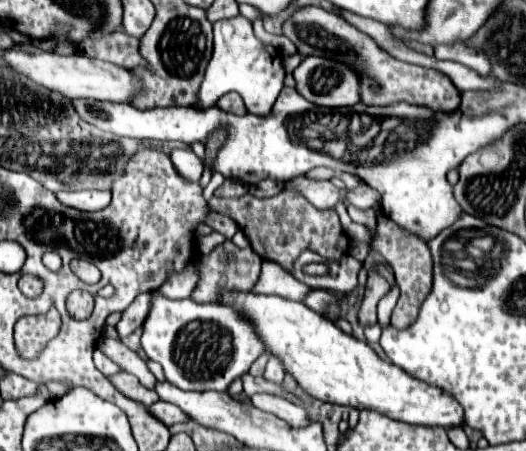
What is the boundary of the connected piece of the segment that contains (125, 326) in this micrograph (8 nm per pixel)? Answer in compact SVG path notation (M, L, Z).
M138 295L134 299L134 303L122 313L122 317L120 317L118 325L116 325L120 337L130 335L134 329L138 329L144 323L148 307L150 307L150 295Z

